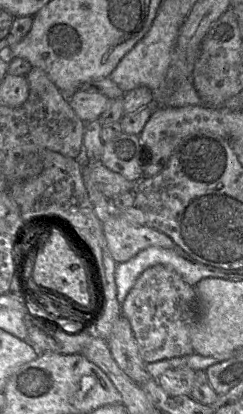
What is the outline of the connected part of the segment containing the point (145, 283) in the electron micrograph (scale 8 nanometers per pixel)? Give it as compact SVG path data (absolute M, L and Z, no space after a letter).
M156 265L146 269L122 303L121 316L129 321L145 364L194 353L190 331L198 317L195 287L186 283L171 267Z

